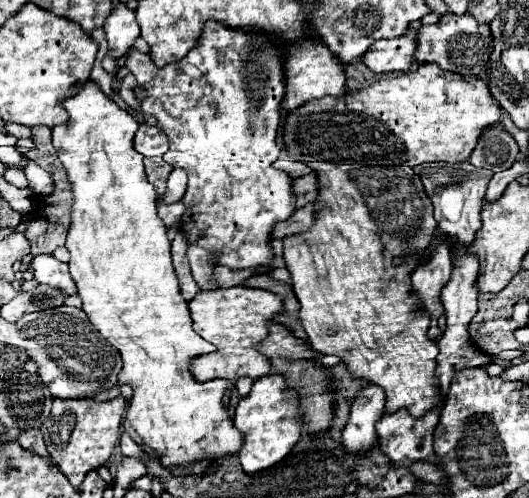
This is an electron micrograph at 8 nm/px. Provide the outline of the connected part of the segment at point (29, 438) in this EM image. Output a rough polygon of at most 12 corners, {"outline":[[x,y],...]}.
{"outline":[[40,429],[20,433],[18,443],[40,457],[46,457],[56,467],[54,459],[46,451]]}

